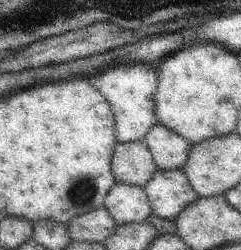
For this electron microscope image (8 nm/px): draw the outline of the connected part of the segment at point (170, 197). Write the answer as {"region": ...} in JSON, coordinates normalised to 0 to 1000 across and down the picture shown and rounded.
{"region":[[[755,676],[693,688],[651,680],[593,760],[635,856],[701,884],[722,884],[772,824],[826,792]]]}

